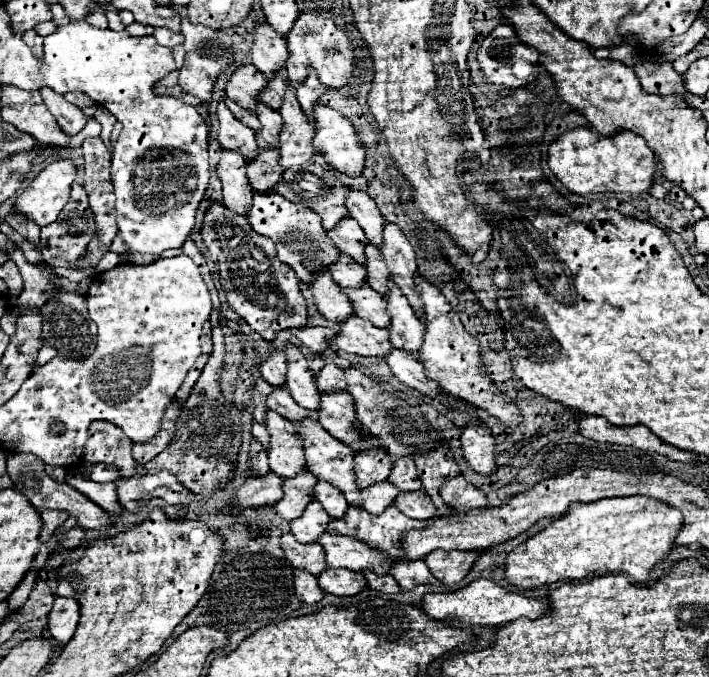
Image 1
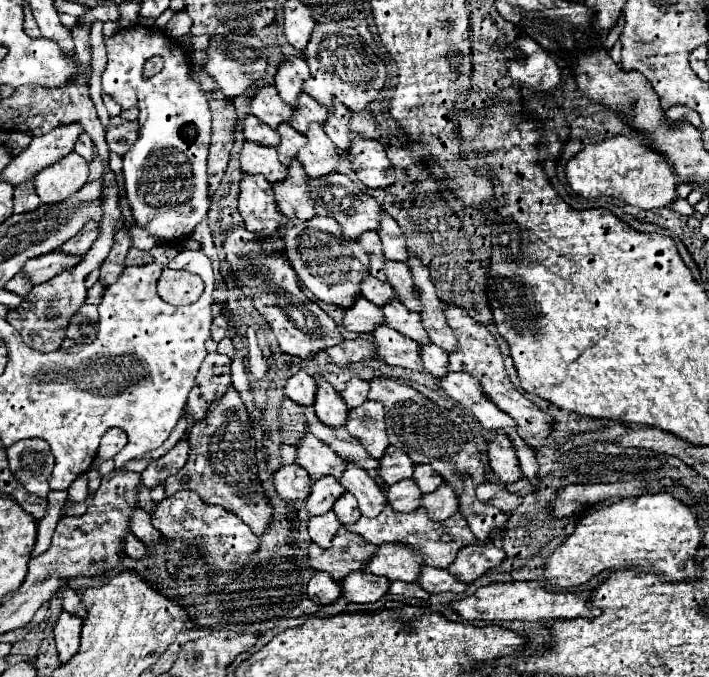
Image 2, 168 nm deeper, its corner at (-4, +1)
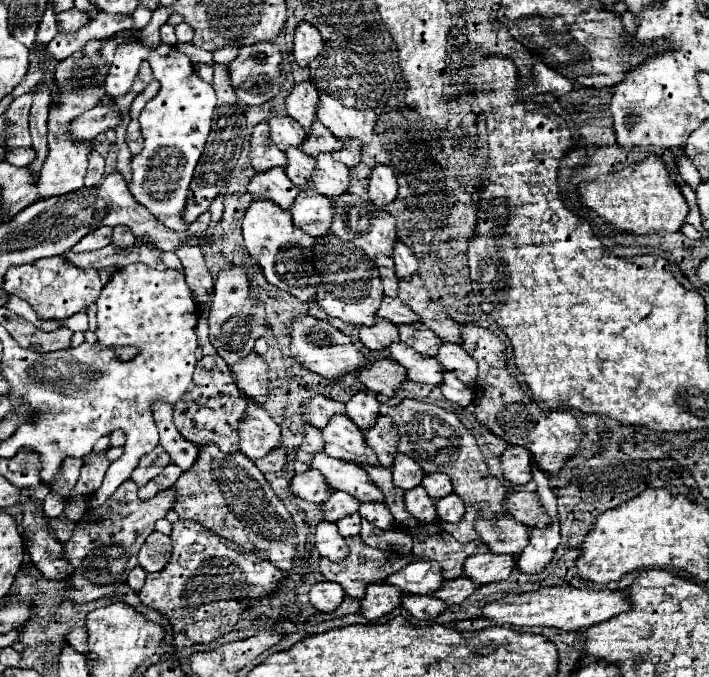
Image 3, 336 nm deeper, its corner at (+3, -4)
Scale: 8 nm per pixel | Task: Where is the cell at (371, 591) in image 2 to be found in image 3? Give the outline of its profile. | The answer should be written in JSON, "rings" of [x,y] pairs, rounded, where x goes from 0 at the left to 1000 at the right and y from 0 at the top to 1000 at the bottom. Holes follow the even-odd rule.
{"rings":[[[549,861],[523,864],[518,867],[518,882],[509,888],[509,908],[523,917],[537,914],[540,908],[566,897],[568,882],[571,876],[557,864],[549,864]]]}

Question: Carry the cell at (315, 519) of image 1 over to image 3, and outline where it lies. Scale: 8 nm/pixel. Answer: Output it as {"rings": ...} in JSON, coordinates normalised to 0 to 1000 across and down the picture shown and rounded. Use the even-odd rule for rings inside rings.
{"rings":[[[453,770],[447,775],[444,808],[453,823],[461,823],[467,829],[484,829],[492,820],[492,808],[487,802],[487,793],[478,790],[475,775],[464,773],[464,770]]]}

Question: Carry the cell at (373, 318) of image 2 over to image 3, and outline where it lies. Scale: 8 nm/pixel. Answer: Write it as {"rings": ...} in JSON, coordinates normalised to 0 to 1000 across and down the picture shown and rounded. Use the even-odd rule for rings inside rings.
{"rings":[[[532,468],[532,480],[506,486],[506,501],[518,516],[537,518],[537,516],[546,516],[551,507],[563,504],[563,486],[557,477],[540,474],[537,468]]]}

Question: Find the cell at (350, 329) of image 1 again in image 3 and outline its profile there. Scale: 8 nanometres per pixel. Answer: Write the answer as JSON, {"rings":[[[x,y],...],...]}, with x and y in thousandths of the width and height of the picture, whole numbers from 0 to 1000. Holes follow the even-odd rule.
{"rings":[[[557,507],[549,513],[551,527],[566,536],[574,545],[574,560],[585,566],[599,566],[599,569],[622,569],[625,566],[625,539],[614,527],[599,527],[585,521],[577,510]]]}

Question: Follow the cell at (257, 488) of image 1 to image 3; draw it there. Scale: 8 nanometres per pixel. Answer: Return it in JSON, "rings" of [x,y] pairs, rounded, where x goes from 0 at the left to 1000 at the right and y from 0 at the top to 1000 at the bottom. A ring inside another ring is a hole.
{"rings":[[[444,693],[425,699],[425,702],[416,702],[410,708],[410,722],[419,734],[425,734],[430,740],[441,740],[441,743],[461,740],[467,734],[467,728],[472,725],[470,719],[464,719],[458,713],[458,705]]]}

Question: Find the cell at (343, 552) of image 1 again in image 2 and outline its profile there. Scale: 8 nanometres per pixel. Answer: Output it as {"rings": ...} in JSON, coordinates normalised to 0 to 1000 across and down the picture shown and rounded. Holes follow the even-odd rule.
{"rings":[[[536,804],[530,818],[513,830],[511,842],[544,851],[547,857],[587,860],[595,839],[595,821],[590,812],[573,804]]]}

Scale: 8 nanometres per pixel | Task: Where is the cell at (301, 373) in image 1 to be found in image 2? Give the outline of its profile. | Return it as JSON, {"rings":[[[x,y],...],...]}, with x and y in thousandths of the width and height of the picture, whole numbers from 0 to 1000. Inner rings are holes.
{"rings":[[[446,555],[446,588],[443,588],[443,609],[446,614],[465,629],[480,629],[488,623],[488,609],[491,600],[485,591],[477,585],[477,579],[460,567],[454,555]]]}

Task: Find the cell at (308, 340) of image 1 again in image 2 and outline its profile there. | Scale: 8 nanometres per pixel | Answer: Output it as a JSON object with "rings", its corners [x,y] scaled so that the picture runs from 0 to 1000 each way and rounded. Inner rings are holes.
{"rings":[[[508,493],[499,502],[482,502],[477,511],[460,514],[460,520],[477,541],[488,541],[494,535],[505,535],[513,529],[528,529],[528,511],[522,493]]]}

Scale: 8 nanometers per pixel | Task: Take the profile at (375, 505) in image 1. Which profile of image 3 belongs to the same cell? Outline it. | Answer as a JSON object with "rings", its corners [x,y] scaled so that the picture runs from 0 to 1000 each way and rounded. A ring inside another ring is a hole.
{"rings":[[[594,716],[585,722],[577,722],[571,728],[571,749],[585,767],[591,767],[597,773],[619,770],[619,761],[614,755],[614,740],[602,731],[602,725]]]}

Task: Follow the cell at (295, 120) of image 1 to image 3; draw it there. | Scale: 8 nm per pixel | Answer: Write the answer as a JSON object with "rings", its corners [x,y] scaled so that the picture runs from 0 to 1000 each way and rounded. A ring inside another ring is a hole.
{"rings":[[[450,229],[441,270],[450,279],[450,285],[456,285],[461,291],[484,288],[495,276],[492,250],[484,241],[470,238],[467,229]]]}

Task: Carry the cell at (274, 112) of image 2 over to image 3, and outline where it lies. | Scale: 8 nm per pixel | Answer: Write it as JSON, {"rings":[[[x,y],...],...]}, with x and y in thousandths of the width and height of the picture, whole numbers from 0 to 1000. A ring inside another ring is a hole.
{"rings":[[[388,167],[379,176],[379,188],[382,188],[382,205],[396,223],[405,223],[408,217],[425,217],[433,205],[433,194],[405,170]]]}

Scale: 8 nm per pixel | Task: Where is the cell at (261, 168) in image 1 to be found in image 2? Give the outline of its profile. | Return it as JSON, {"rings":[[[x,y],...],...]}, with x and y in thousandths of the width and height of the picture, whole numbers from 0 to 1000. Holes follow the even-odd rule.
{"rings":[[[412,236],[403,245],[403,251],[406,251],[406,260],[384,272],[389,304],[406,322],[417,319],[423,325],[432,325],[432,322],[437,325],[443,319],[443,295],[432,275],[434,260],[417,236]]]}

